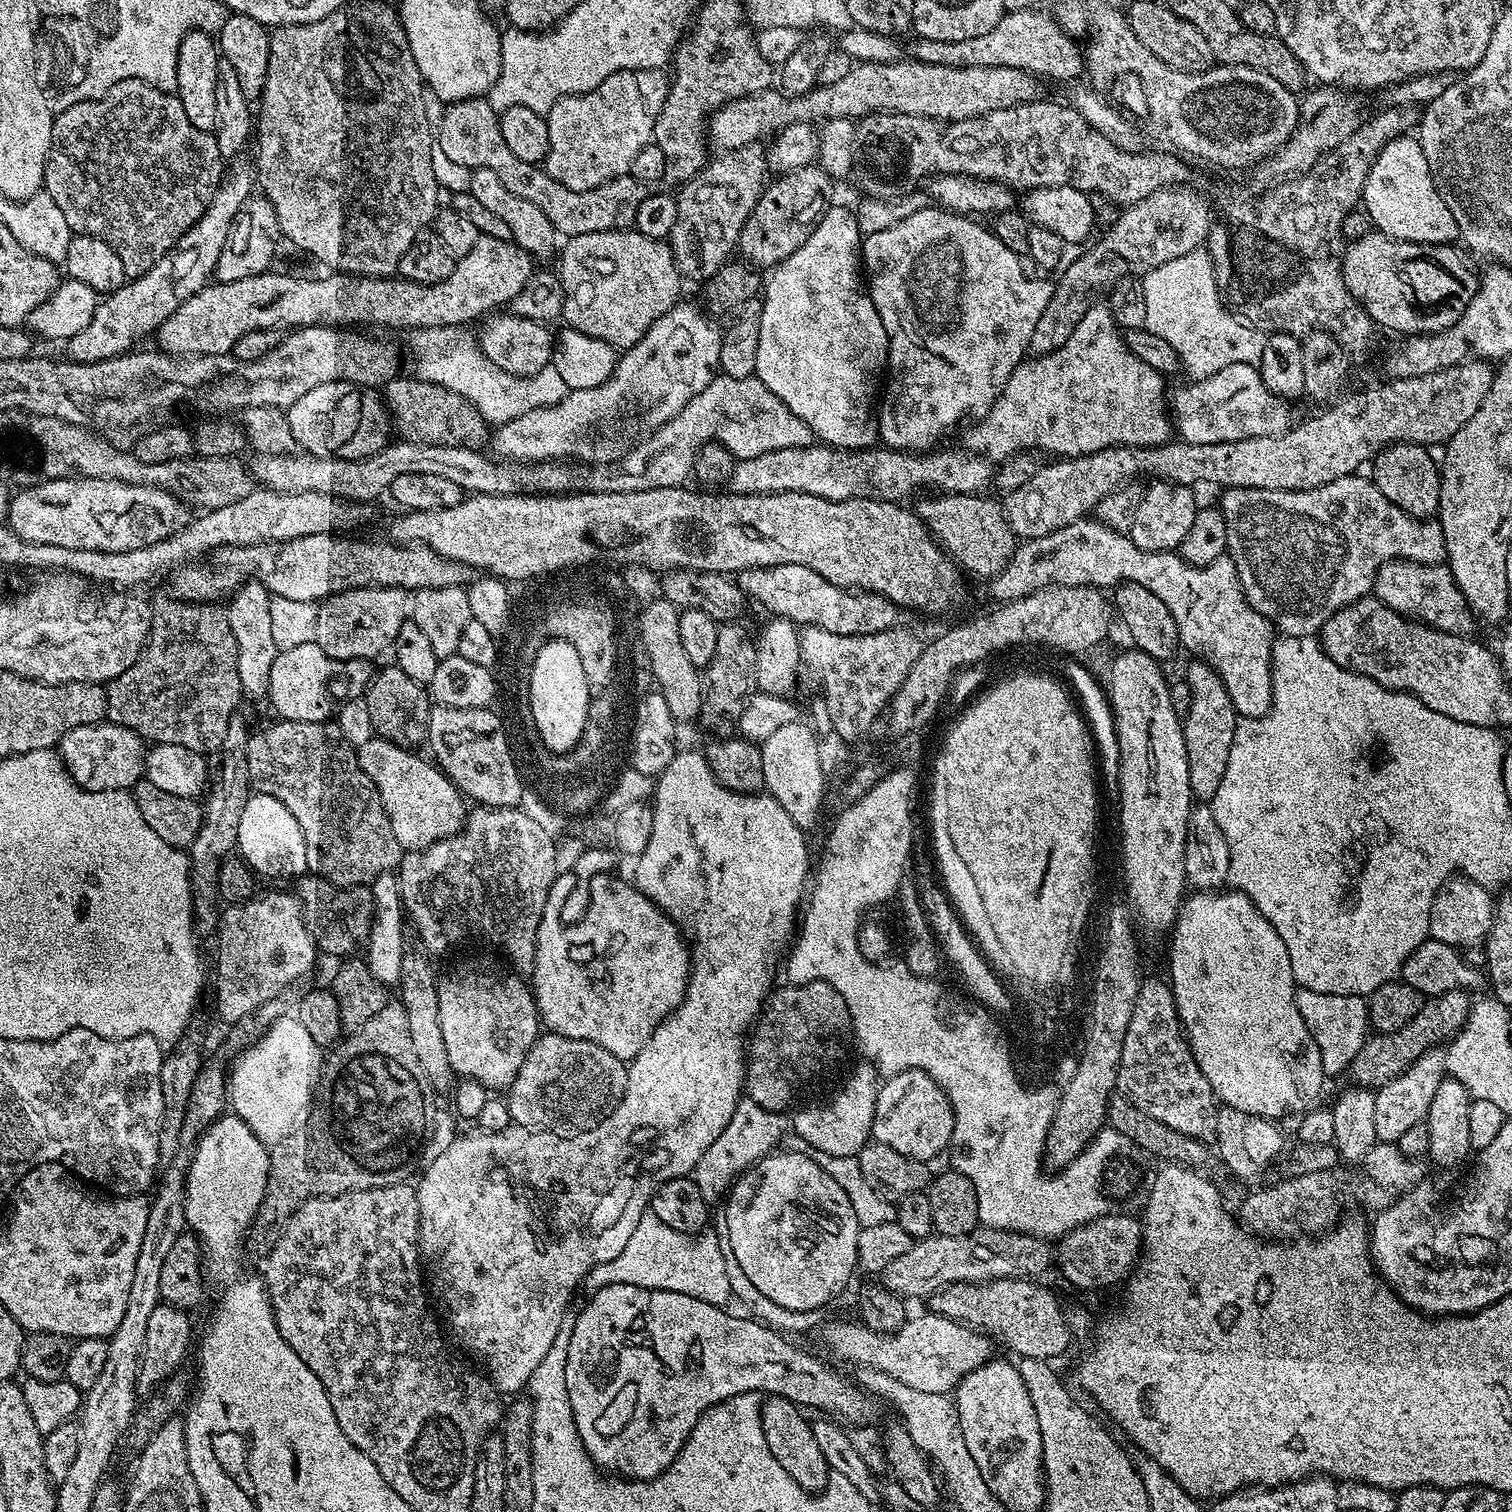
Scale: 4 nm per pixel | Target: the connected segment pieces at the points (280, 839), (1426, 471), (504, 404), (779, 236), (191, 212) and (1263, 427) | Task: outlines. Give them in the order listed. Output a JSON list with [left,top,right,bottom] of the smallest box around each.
[[235,793,308,879],[1371,444,1440,520],[411,328,569,426],[738,163,833,270],[42,78,226,278],[1170,365,1293,445]]

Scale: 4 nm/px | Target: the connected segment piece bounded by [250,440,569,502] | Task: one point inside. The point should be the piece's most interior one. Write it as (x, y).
(356, 480)

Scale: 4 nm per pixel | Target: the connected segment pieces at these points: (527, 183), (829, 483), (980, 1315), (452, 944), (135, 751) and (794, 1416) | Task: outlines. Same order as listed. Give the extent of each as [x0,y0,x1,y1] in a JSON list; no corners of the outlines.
[[438,96,650,238],[731,446,994,501],[927,1276,1070,1362],[398,806,558,977],[58,722,146,792],[760,1396,829,1494]]

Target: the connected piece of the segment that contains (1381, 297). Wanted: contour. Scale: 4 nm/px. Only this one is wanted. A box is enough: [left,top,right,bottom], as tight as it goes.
[1342,230,1478,337]

